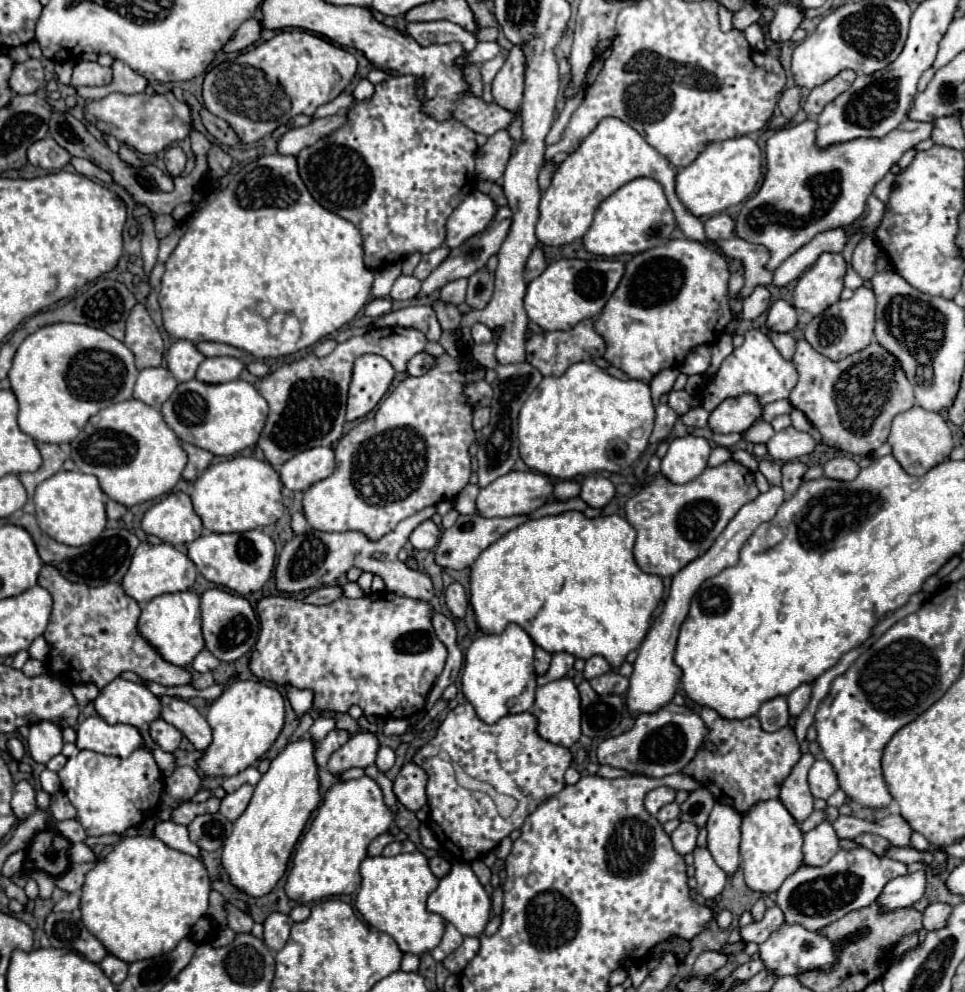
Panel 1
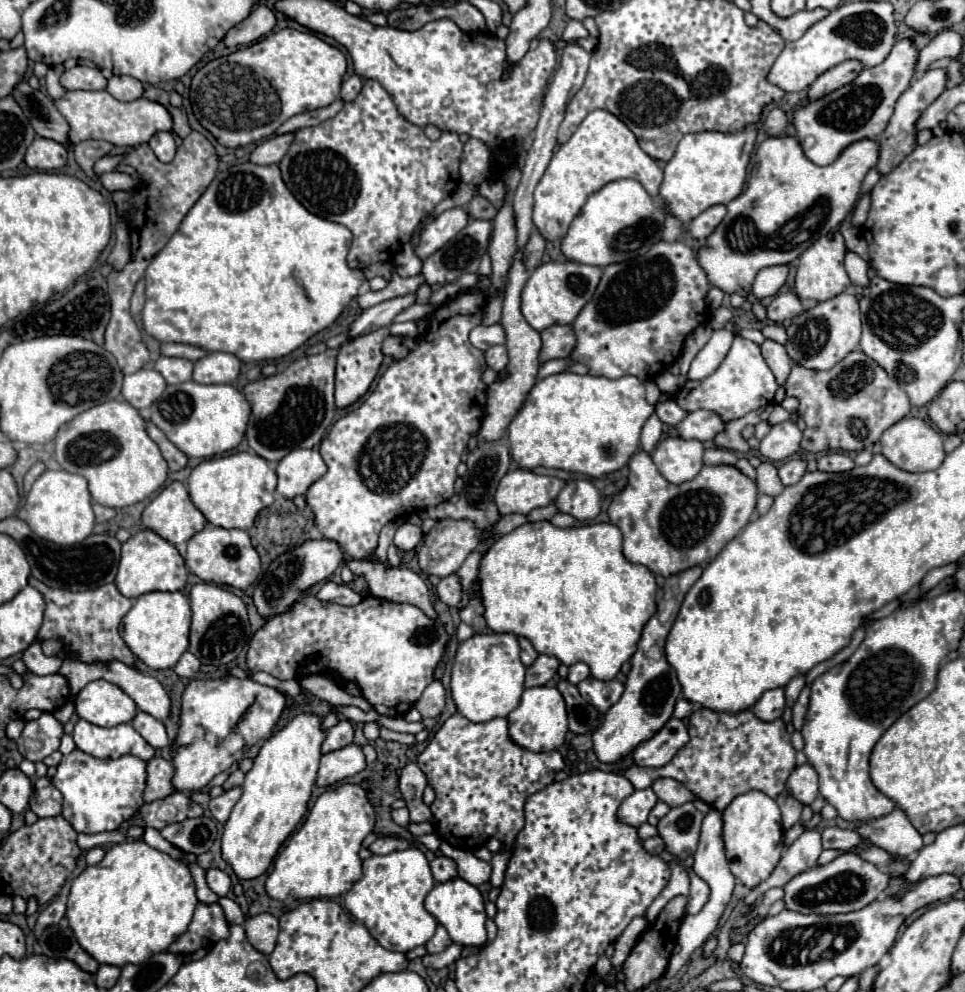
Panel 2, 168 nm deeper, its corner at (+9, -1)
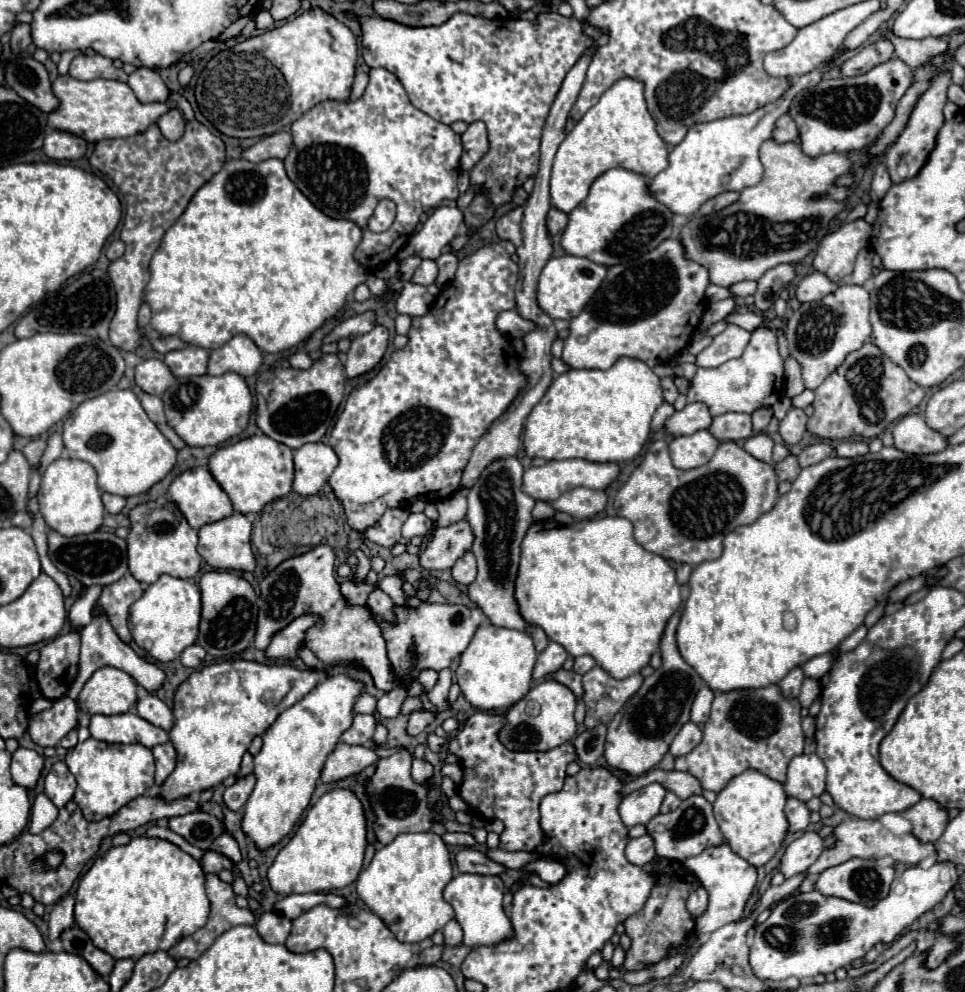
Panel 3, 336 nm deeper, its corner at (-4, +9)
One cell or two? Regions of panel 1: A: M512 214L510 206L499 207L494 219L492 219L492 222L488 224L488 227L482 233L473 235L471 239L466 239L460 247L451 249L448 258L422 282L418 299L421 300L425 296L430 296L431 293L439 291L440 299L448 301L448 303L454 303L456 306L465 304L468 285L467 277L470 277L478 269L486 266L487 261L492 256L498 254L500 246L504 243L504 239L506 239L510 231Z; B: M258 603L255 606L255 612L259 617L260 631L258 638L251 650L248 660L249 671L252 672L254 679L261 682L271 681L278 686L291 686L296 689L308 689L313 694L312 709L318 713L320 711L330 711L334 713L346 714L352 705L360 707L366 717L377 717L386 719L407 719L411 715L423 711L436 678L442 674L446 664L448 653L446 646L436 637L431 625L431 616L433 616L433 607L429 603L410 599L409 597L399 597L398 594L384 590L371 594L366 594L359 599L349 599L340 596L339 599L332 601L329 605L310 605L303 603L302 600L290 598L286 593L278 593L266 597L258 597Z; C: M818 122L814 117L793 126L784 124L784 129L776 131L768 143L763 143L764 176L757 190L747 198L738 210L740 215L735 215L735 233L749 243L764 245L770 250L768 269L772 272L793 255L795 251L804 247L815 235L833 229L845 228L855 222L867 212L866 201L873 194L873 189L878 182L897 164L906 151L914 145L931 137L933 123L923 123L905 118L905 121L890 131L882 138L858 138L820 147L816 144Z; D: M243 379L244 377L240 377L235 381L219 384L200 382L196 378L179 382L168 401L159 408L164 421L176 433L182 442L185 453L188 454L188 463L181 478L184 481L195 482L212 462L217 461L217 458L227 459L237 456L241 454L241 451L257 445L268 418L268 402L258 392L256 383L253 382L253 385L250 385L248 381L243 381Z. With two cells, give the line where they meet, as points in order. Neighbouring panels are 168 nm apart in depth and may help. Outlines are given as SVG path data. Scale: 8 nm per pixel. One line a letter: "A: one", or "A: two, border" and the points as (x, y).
A: two, border (466, 278), (461, 277), (450, 280), (439, 290)
B: one
C: one
D: two, border (182, 442), (189, 442), (205, 448), (217, 457)

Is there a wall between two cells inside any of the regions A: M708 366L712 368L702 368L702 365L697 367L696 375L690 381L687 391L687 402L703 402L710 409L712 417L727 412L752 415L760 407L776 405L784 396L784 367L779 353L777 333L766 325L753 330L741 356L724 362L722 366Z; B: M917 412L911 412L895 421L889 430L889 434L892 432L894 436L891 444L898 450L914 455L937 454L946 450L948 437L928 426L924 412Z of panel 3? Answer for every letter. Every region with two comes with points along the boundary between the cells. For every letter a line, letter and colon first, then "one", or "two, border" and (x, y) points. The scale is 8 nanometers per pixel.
A: one
B: one

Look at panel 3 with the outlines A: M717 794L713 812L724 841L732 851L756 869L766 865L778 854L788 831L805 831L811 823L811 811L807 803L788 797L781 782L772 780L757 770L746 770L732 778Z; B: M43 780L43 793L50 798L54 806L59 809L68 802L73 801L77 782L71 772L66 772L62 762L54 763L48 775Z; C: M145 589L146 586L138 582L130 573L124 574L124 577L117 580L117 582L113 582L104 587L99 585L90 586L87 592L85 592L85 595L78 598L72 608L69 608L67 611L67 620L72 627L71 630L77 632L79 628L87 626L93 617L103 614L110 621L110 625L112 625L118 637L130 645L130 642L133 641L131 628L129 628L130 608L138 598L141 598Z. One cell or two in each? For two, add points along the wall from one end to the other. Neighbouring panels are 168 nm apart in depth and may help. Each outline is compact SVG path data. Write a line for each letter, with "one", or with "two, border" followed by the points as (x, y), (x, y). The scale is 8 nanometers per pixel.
A: two, border (789, 797), (784, 807), (789, 830)
B: one
C: two, border (103, 587), (90, 607), (93, 616)

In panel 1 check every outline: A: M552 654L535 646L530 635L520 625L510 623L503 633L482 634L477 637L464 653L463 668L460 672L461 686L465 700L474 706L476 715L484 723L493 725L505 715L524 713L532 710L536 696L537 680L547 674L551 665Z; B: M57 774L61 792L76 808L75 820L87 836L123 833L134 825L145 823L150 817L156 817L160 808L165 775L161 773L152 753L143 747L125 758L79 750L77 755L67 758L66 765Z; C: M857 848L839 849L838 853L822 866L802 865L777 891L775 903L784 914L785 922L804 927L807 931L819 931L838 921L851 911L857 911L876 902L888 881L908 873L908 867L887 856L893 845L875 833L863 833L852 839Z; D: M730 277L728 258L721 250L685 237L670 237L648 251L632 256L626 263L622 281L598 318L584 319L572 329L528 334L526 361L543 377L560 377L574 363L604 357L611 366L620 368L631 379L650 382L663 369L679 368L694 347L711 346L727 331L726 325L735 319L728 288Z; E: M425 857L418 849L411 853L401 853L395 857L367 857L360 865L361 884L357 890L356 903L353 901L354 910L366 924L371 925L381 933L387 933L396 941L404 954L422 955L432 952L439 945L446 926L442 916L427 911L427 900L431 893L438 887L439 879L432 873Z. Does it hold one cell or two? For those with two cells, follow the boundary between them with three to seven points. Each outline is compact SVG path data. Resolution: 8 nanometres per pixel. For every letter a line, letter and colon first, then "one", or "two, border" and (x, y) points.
A: two, border (535, 646), (533, 666), (534, 672), (539, 677)
B: one
C: two, border (858, 846), (864, 846), (877, 857), (886, 856)
D: two, border (593, 320), (595, 330), (605, 343), (604, 356)
E: one

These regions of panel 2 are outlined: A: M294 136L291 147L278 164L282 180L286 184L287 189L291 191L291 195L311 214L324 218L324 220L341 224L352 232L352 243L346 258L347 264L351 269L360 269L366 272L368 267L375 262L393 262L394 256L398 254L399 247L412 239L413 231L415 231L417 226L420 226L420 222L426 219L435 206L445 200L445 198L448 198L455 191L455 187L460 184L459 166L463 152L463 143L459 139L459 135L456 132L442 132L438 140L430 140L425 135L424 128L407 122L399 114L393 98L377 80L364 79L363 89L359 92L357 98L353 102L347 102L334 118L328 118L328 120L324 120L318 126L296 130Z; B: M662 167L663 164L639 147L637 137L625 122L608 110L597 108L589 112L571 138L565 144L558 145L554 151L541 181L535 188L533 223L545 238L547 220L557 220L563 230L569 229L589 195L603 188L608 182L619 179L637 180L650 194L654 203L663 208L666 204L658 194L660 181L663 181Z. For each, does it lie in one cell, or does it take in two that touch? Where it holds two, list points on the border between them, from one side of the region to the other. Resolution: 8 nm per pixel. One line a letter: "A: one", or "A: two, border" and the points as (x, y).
A: one
B: one

